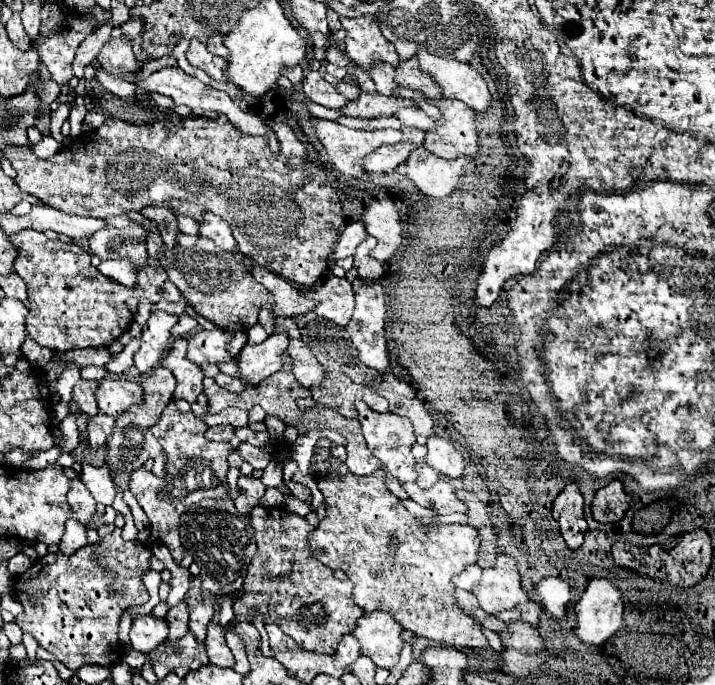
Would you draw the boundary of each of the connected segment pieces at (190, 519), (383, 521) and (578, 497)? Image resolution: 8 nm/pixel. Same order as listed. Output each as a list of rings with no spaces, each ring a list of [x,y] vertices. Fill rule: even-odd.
[[[205,499],[205,501],[199,501],[197,505],[191,505],[183,513],[179,531],[181,531],[183,547],[201,569],[199,577],[203,585],[203,597],[205,593],[207,595],[233,593],[243,587],[245,571],[251,563],[251,557],[257,551],[257,543],[255,543],[249,517],[241,515],[235,509],[233,499],[225,499],[225,501]]]
[[[337,457],[329,459],[327,475],[317,477],[317,487],[325,497],[323,505],[327,507],[327,517],[311,533],[309,545],[313,555],[323,565],[343,569],[349,575],[355,585],[353,599],[363,611],[389,611],[407,631],[445,647],[487,647],[487,637],[481,633],[481,625],[457,605],[455,585],[451,581],[467,565],[477,563],[481,549],[479,531],[469,525],[421,525],[387,489],[385,475],[387,473],[383,469],[366,476],[351,475],[345,461],[339,461]],[[391,537],[399,539],[399,547],[395,555],[385,555],[385,547]]]
[[[577,481],[565,485],[565,489],[557,495],[553,503],[553,517],[559,519],[559,527],[569,549],[581,547],[583,535],[587,531],[587,521],[583,513],[583,493],[579,491]]]

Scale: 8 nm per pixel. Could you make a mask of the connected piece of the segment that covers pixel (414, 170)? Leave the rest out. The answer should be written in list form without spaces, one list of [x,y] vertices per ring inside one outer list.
[[[419,147],[405,161],[403,173],[425,195],[443,199],[443,197],[447,197],[455,191],[455,187],[459,183],[459,177],[473,163],[475,163],[473,157],[439,159],[439,155],[431,155],[431,151]]]

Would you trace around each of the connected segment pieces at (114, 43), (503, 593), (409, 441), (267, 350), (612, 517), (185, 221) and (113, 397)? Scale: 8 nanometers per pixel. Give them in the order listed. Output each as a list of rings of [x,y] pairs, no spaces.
[[[127,37],[109,39],[105,47],[97,55],[97,63],[101,69],[105,69],[111,75],[131,75],[137,69],[141,69],[141,61],[133,55],[131,41]]]
[[[497,555],[495,567],[483,569],[483,577],[473,593],[489,615],[511,611],[513,607],[529,601],[521,587],[521,575],[517,571],[515,559],[507,555]]]
[[[363,401],[355,403],[357,411],[359,411],[359,421],[363,427],[363,437],[367,441],[367,447],[375,453],[375,457],[381,459],[381,463],[385,465],[385,469],[397,477],[401,483],[409,483],[417,479],[417,471],[415,471],[415,457],[411,455],[411,447],[415,443],[415,433],[413,433],[413,425],[409,419],[393,415],[393,413],[377,413],[371,407],[367,407]]]
[[[275,331],[263,343],[247,345],[239,355],[241,379],[257,385],[279,371],[279,367],[283,367],[283,357],[287,355],[287,343],[287,335],[283,335],[283,331]]]
[[[611,479],[607,487],[601,487],[593,499],[593,517],[599,523],[619,521],[633,505],[633,497],[625,491],[621,479]]]
[[[174,213],[177,217],[177,223],[179,223],[179,231],[185,233],[185,235],[199,235],[199,223],[191,217],[179,217],[178,213]]]
[[[107,377],[97,387],[97,403],[103,413],[119,417],[129,411],[129,407],[143,403],[143,389],[135,381]]]

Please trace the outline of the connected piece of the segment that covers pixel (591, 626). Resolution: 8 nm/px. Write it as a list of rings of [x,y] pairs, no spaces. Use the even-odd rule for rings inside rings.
[[[593,577],[577,603],[577,635],[591,645],[605,643],[623,621],[623,593],[609,581]]]

